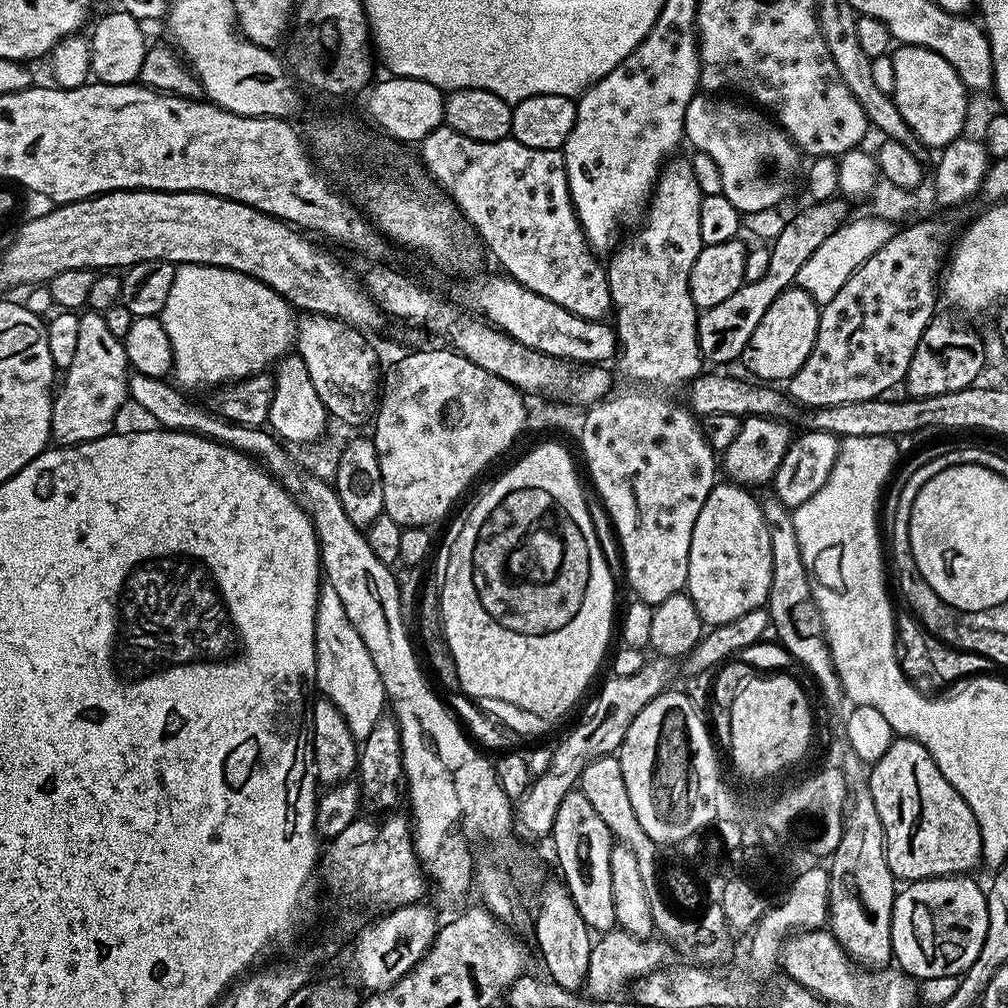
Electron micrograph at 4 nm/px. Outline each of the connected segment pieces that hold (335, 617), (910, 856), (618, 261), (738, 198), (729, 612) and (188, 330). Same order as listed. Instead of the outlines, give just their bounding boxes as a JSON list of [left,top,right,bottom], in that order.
[[315,586,386,738],[870,739,982,882],[606,159,705,388],[684,94,800,214],[686,482,772,626],[159,264,297,390]]

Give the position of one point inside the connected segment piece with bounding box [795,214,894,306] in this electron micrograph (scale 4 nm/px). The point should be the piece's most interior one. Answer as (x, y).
(826, 270)

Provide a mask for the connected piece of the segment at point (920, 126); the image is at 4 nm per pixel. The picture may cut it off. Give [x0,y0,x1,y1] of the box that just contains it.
[891,44,970,150]

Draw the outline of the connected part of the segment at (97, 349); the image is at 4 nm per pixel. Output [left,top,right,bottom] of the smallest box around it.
[51,311,129,446]

